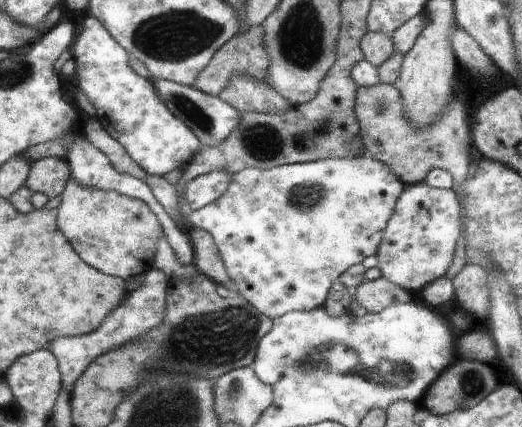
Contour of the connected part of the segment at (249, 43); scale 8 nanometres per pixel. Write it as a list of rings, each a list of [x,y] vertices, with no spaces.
[[[263,25],[250,26],[247,31],[235,35],[211,57],[211,62],[207,63],[207,67],[198,76],[197,82],[191,85],[191,89],[212,94],[221,93],[230,86],[235,75],[249,75],[251,79],[259,79],[261,83],[266,83],[269,68],[270,56],[263,47]]]

